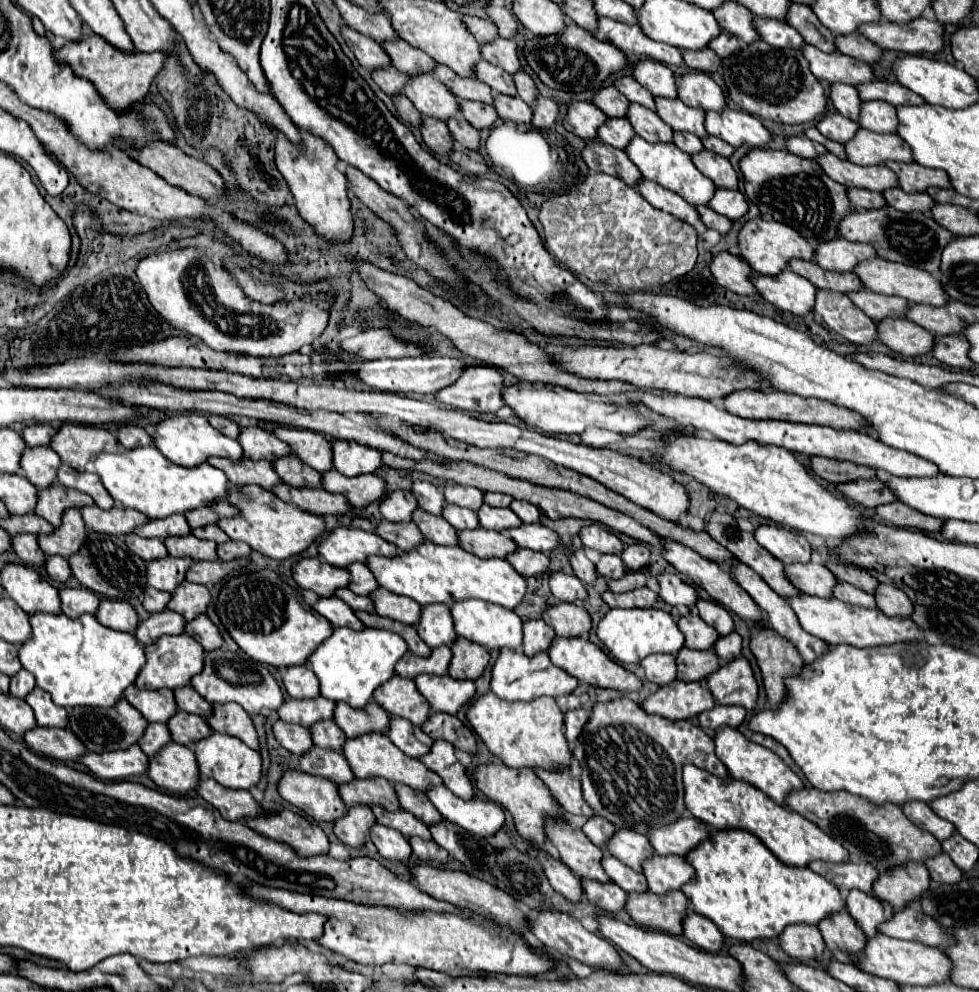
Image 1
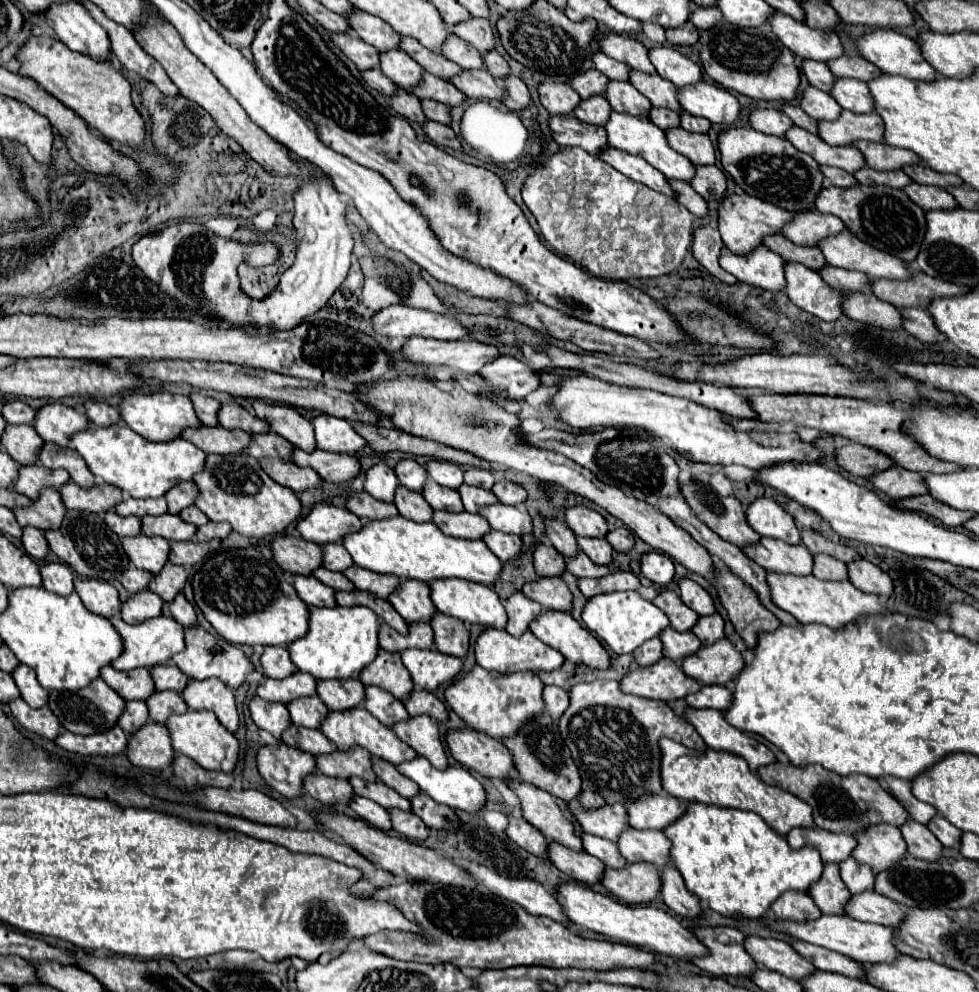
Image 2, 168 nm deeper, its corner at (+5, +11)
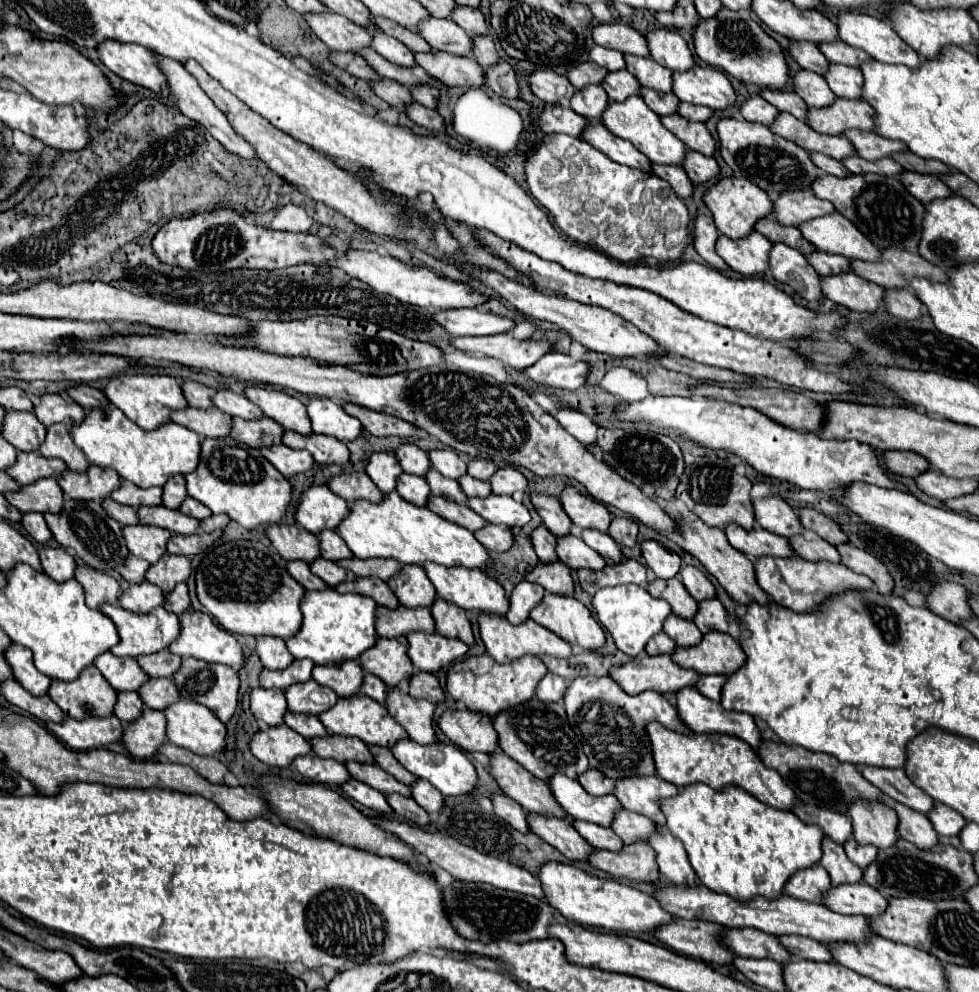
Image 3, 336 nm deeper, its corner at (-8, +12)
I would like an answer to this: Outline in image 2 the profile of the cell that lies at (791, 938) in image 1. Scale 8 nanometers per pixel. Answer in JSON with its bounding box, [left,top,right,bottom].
[771,894,821,922]

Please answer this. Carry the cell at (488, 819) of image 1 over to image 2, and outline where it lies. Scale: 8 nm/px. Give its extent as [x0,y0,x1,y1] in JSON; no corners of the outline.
[397,756,487,814]

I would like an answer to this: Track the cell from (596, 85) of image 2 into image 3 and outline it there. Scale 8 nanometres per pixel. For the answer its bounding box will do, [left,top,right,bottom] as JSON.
[566,61,606,89]

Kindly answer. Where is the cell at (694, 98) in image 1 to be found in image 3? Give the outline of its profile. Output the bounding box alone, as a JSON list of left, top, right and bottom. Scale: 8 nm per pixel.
[646,29,694,71]

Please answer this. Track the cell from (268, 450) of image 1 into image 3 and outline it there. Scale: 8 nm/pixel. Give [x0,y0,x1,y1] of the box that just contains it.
[212,389,262,419]

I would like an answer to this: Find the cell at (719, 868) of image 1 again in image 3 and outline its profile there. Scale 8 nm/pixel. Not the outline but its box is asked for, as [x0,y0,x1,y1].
[658,783,822,901]

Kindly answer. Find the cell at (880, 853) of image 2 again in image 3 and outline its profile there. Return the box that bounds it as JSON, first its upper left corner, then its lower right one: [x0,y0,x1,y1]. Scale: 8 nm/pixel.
[848,799,898,849]

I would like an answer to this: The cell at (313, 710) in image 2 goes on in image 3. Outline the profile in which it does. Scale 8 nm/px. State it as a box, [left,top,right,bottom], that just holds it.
[284,679,338,715]

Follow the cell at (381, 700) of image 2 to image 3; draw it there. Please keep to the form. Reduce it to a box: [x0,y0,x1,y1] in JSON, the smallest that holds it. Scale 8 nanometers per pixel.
[360,673,388,703]

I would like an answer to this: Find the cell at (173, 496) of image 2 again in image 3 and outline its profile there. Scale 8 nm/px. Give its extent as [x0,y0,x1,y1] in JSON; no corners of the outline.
[162,475,188,509]

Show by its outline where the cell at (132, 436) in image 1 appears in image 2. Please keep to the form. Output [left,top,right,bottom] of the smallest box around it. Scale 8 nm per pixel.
[85,402,121,426]

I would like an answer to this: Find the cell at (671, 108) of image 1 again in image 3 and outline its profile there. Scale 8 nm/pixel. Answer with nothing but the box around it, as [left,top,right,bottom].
[624,53,672,93]

